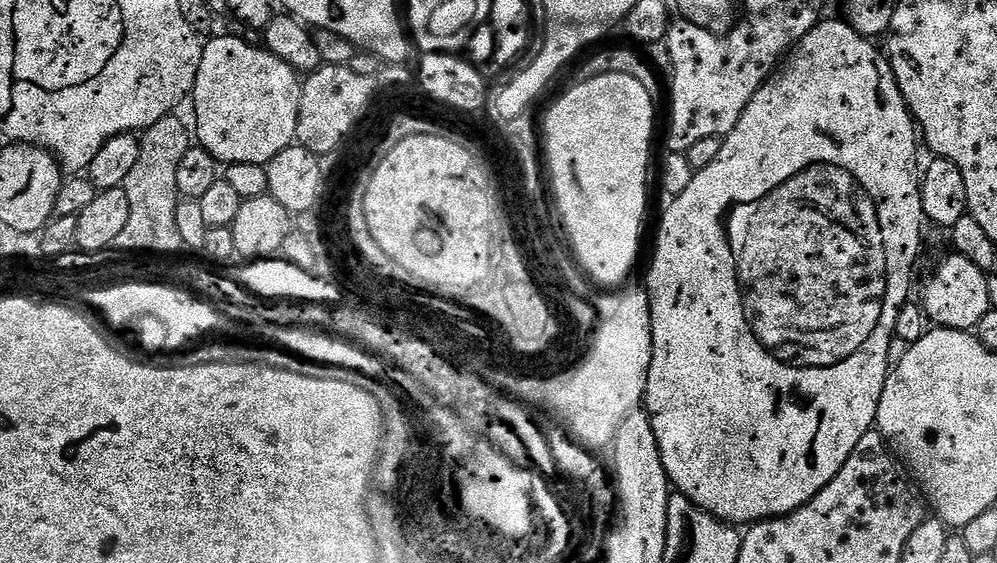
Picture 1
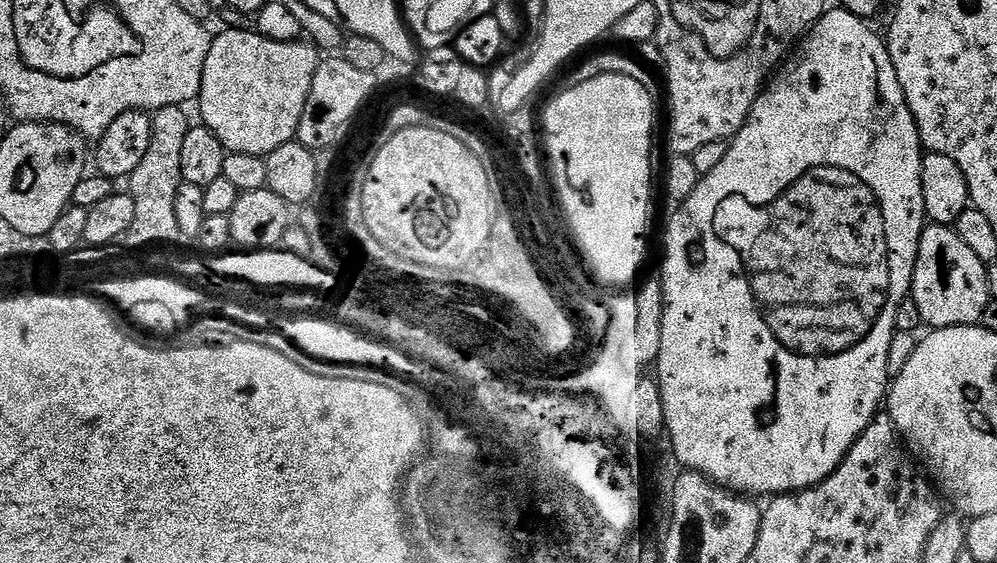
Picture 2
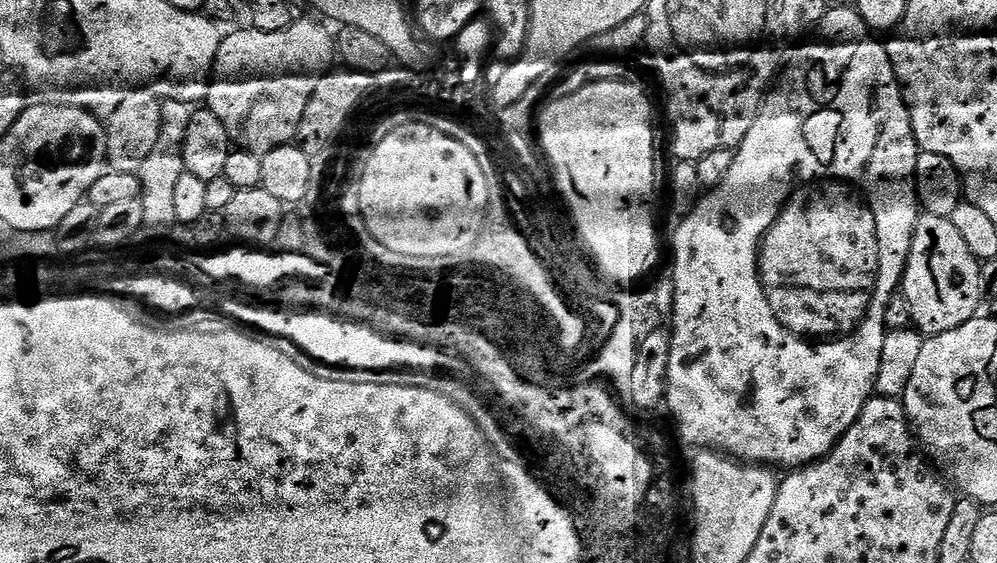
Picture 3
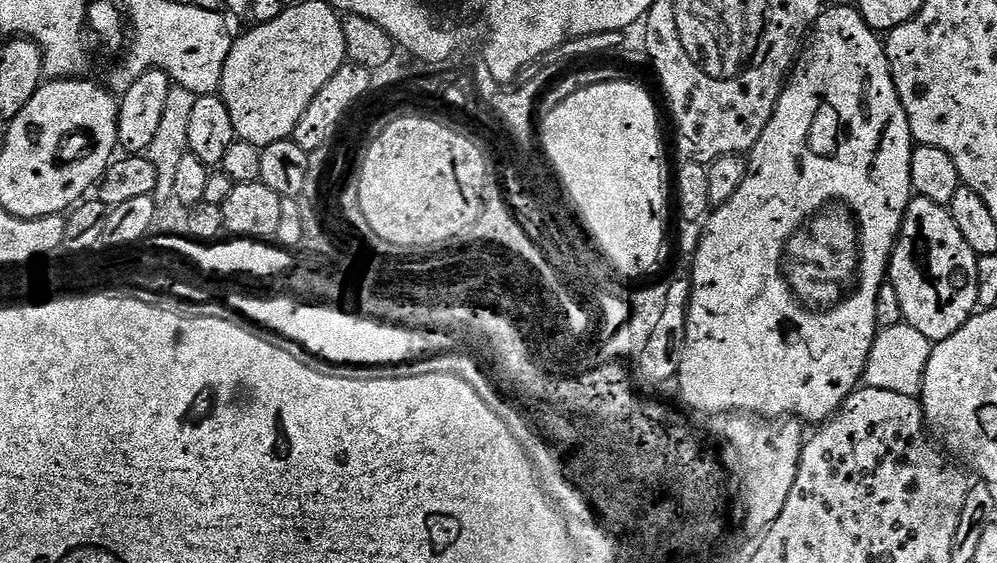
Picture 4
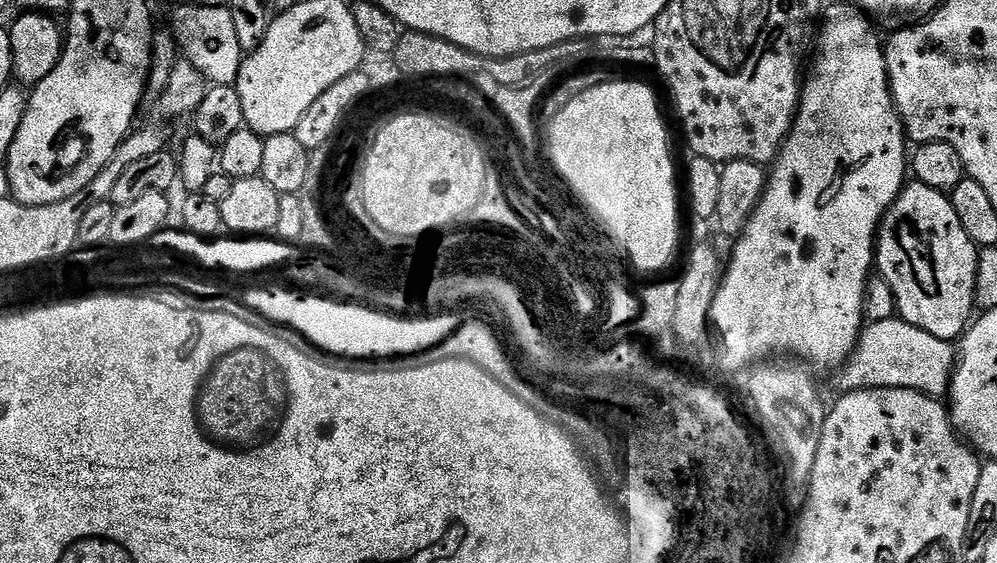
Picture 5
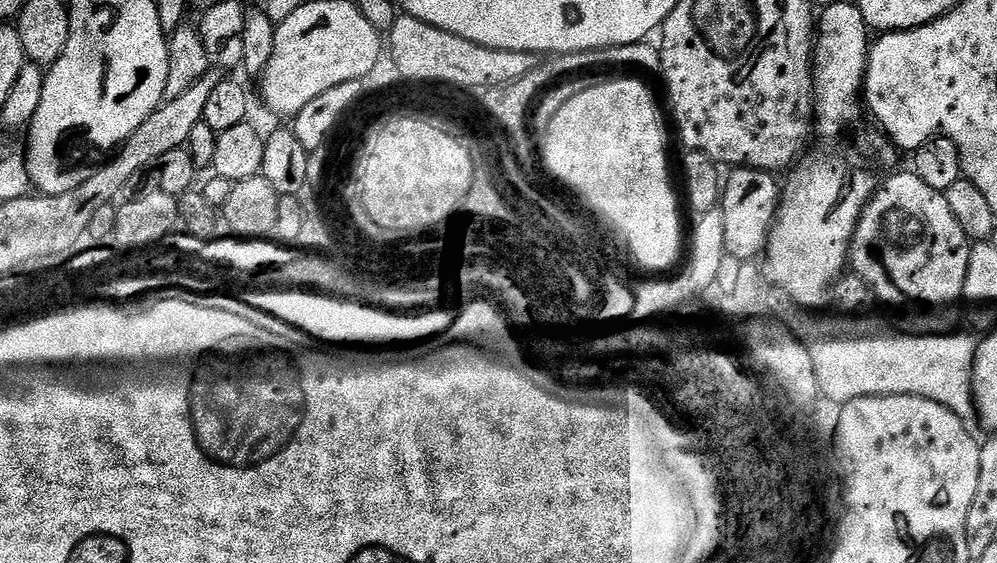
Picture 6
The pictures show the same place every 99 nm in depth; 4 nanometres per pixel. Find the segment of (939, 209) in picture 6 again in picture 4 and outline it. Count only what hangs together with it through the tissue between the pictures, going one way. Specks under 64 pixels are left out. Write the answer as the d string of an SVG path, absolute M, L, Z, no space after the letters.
M913 195L892 251L888 276L902 301L904 323L930 341L945 340L978 311L978 262L947 207Z

